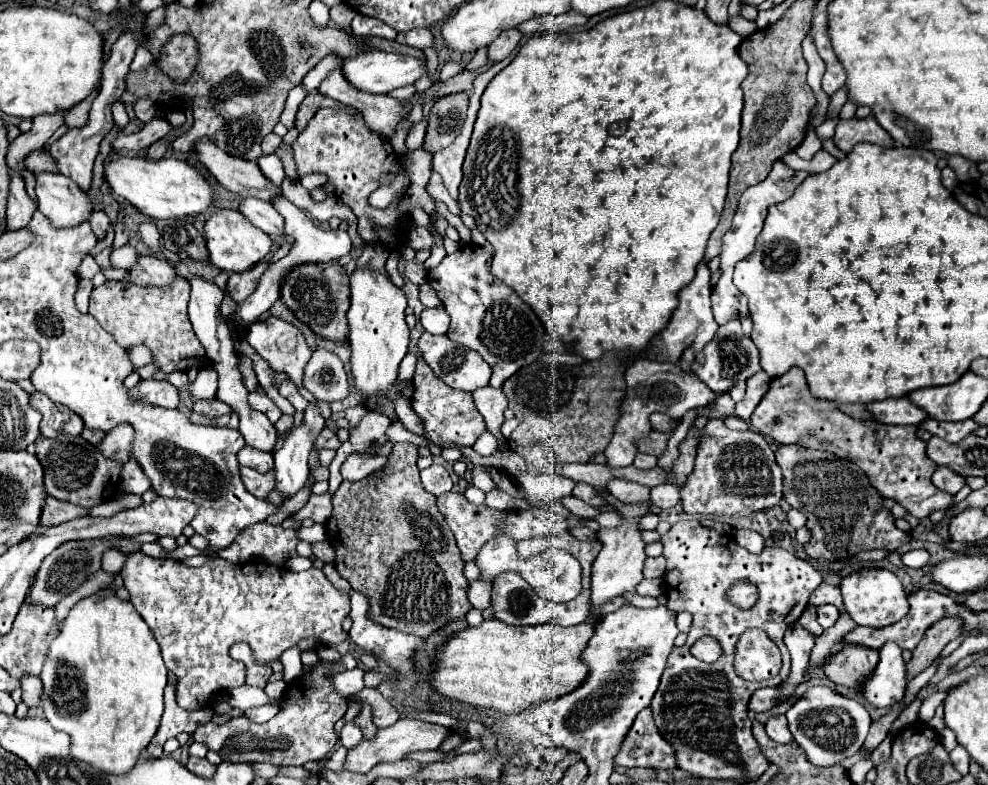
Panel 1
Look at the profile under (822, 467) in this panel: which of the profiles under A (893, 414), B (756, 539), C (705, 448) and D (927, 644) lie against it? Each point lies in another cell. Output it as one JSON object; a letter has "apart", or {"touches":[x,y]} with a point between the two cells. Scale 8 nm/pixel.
{"A":"apart","B":"apart","C":{"touches":[782,474]},"D":"apart"}

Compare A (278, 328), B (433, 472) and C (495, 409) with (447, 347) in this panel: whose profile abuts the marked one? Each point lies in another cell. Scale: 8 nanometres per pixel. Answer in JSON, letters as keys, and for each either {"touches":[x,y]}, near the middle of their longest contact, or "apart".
{"A":"apart","B":"apart","C":{"touches":[479,387]}}

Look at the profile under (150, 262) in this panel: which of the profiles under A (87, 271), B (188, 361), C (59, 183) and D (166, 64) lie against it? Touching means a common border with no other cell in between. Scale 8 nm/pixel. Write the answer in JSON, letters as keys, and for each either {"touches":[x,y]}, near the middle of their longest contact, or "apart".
{"A":"apart","B":{"touches":[153,285]},"C":"apart","D":"apart"}

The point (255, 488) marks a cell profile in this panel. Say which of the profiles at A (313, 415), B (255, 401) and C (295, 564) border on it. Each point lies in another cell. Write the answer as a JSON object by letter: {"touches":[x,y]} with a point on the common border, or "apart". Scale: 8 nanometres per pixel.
{"A":"apart","B":"apart","C":"apart"}

